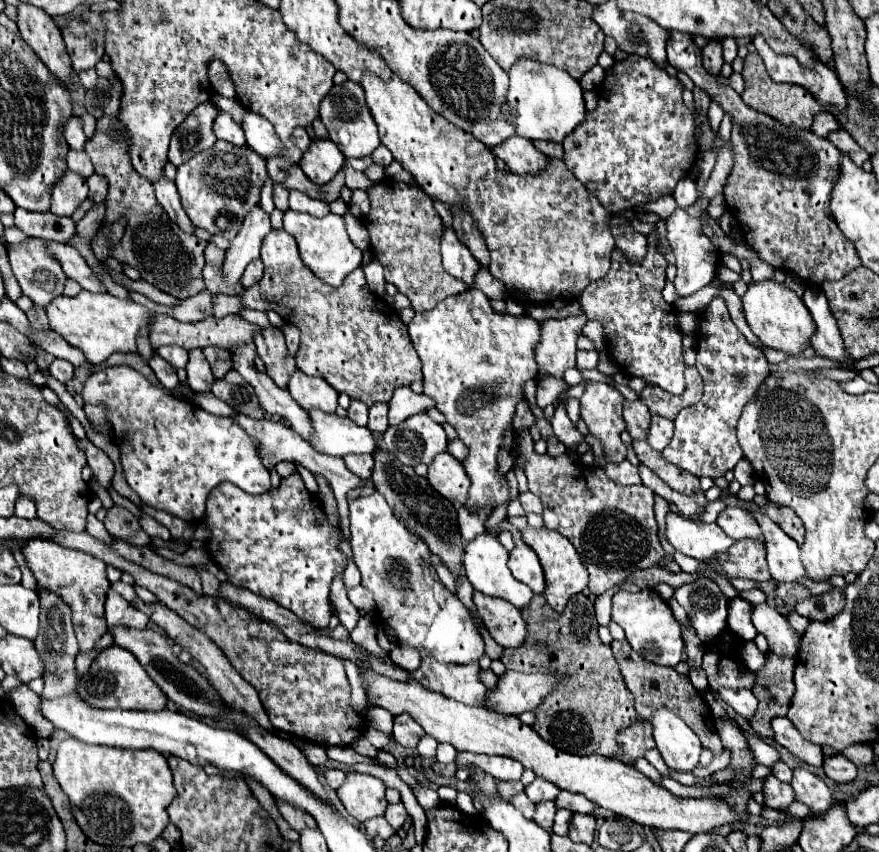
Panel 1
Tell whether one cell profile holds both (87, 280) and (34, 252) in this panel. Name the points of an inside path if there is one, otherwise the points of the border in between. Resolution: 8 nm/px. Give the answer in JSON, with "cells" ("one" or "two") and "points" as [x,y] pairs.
{"cells":"two","points":[[46,242],[45,247],[47,248],[47,251],[60,263],[60,266],[62,267],[62,270],[64,271],[64,274],[66,274],[67,278]]}

